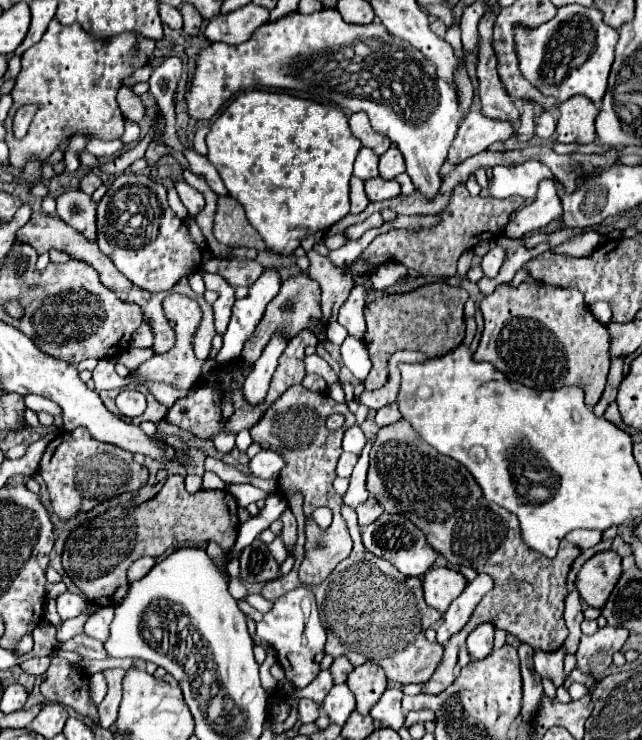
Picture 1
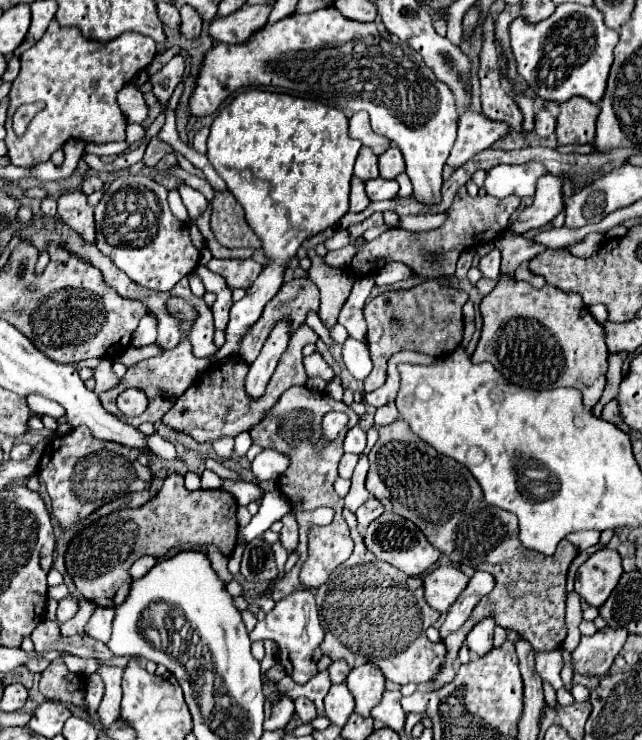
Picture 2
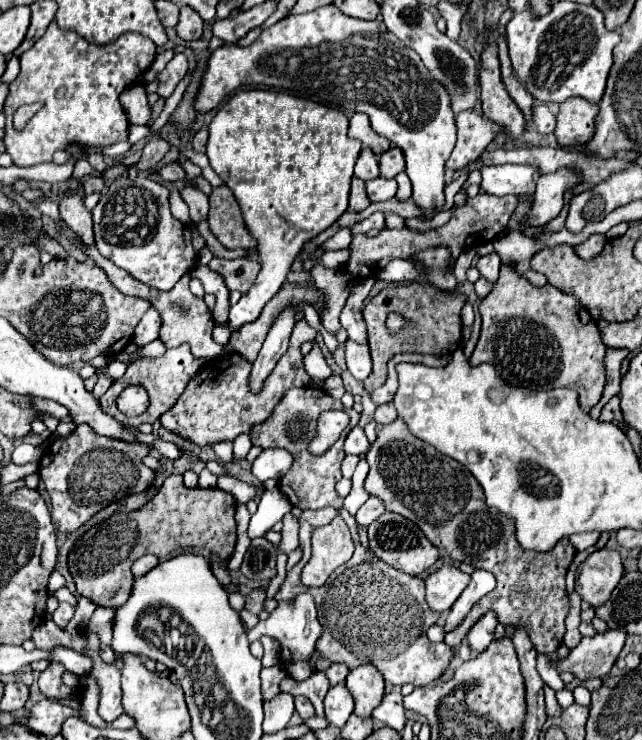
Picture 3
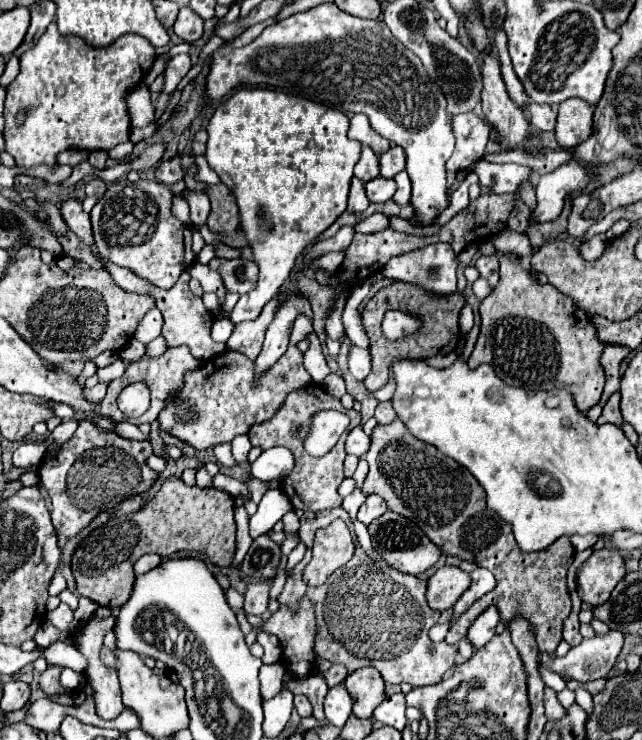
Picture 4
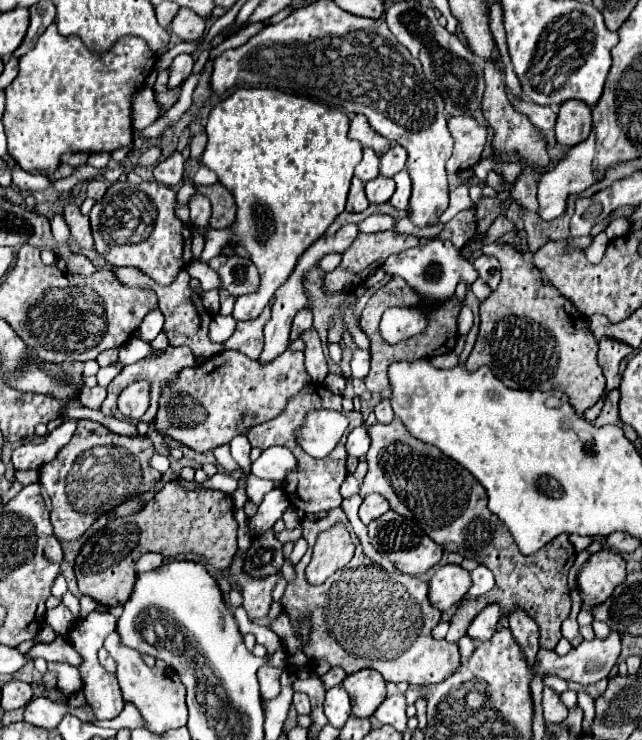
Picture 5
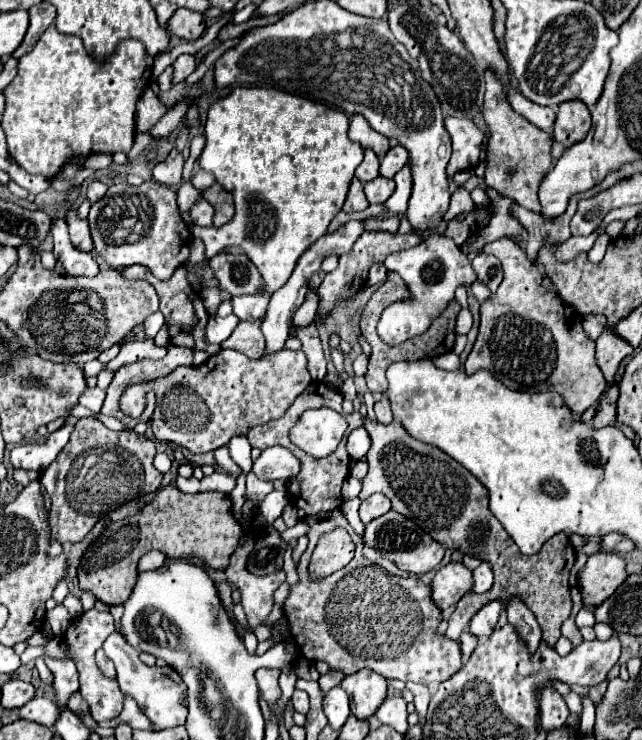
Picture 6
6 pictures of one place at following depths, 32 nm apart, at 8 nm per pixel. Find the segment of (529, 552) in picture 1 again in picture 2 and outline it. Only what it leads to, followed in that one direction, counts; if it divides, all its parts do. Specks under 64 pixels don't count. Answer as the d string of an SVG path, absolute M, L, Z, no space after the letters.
M396 420L378 430L378 442L370 450L370 470L366 490L382 502L388 512L400 514L424 532L428 542L450 558L452 564L468 564L494 576L494 590L484 596L466 624L446 638L444 668L430 682L430 690L450 684L455 677L452 665L468 632L484 618L492 616L498 626L514 630L528 640L536 652L558 650L566 638L566 574L578 548L566 538L558 544L556 556L532 552L520 544L516 516L484 502L484 494L470 470L456 460L442 456L430 444L420 440L406 420Z

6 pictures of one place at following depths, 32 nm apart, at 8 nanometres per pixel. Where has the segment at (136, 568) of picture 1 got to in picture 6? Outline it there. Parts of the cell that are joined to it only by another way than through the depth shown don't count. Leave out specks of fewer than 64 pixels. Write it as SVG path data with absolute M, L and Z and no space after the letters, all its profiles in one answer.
M152 550L152 552L148 552L148 554L144 554L144 556L140 558L140 562L138 562L138 572L156 570L156 568L160 568L164 562L166 562L166 556L164 556L162 552Z

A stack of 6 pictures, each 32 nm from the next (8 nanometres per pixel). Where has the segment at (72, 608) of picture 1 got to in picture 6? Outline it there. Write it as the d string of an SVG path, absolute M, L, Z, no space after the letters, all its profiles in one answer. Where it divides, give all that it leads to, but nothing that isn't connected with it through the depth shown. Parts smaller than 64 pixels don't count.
M58 604L54 610L46 612L46 620L48 620L54 636L64 636L64 628L68 628L68 624L72 622L72 616L62 604Z

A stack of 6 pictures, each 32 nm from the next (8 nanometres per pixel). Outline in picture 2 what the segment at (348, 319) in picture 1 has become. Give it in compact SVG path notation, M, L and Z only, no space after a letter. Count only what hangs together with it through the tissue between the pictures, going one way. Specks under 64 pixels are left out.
M364 276L362 280L354 282L354 288L338 316L338 324L342 324L348 330L348 334L360 342L366 342L366 322L362 316L362 308L366 304L366 298L368 298L372 286L374 286L372 276Z

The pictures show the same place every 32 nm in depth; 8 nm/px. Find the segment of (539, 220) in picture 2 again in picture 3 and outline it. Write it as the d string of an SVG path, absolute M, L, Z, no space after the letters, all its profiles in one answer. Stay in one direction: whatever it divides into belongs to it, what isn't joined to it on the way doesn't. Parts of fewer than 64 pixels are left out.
M568 168L554 174L542 174L536 182L534 204L524 216L524 228L540 228L556 218L564 208L564 190L574 188L578 182L580 176Z

